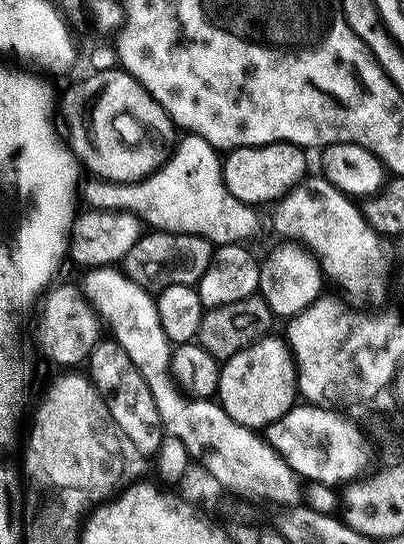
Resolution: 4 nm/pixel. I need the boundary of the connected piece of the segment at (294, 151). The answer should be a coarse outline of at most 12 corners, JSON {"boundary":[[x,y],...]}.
{"boundary":[[294,143],[231,148],[224,184],[238,201],[277,200],[305,178]]}

